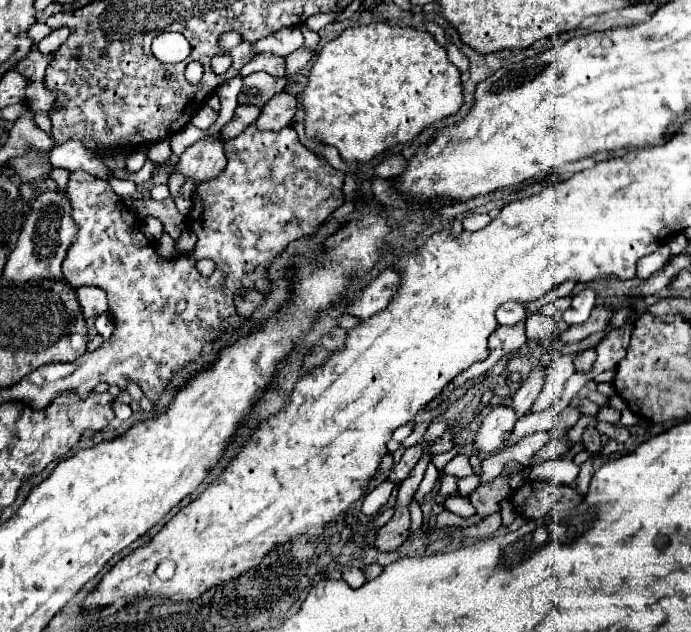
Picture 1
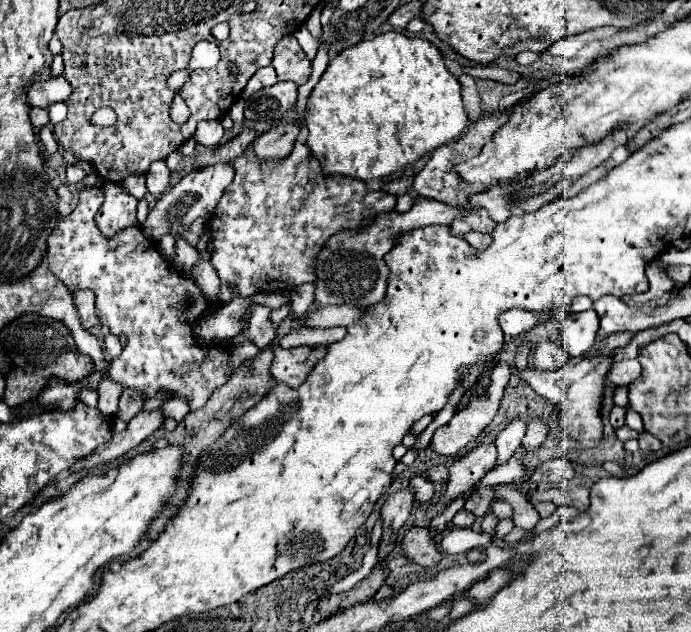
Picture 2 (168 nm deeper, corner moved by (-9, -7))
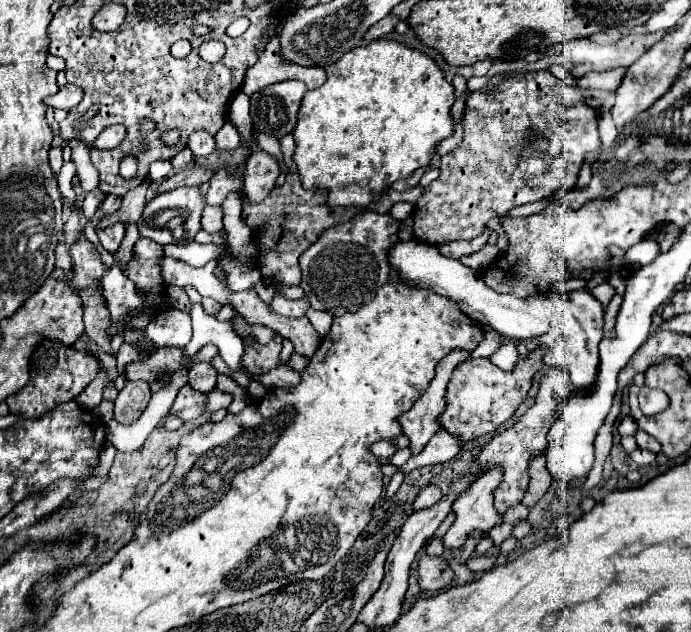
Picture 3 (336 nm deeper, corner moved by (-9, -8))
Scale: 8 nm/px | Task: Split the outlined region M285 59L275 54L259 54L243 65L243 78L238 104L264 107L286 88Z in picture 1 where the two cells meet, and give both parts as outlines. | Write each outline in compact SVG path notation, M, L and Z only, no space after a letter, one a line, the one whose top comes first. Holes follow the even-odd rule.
M259 54L243 65L240 75L245 78L253 73L270 73L275 77L285 78L286 67L284 57L275 54Z
M257 72L243 78L241 92L238 93L238 104L249 104L264 107L286 88L283 77L275 77L270 73Z

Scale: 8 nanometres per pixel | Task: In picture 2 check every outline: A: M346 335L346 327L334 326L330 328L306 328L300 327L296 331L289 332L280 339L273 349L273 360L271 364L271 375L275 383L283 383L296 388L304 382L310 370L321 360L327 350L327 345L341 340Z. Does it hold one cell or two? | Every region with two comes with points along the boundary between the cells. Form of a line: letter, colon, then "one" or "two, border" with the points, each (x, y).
A: two, border (278, 343), (286, 349), (303, 344), (323, 344), (326, 346)

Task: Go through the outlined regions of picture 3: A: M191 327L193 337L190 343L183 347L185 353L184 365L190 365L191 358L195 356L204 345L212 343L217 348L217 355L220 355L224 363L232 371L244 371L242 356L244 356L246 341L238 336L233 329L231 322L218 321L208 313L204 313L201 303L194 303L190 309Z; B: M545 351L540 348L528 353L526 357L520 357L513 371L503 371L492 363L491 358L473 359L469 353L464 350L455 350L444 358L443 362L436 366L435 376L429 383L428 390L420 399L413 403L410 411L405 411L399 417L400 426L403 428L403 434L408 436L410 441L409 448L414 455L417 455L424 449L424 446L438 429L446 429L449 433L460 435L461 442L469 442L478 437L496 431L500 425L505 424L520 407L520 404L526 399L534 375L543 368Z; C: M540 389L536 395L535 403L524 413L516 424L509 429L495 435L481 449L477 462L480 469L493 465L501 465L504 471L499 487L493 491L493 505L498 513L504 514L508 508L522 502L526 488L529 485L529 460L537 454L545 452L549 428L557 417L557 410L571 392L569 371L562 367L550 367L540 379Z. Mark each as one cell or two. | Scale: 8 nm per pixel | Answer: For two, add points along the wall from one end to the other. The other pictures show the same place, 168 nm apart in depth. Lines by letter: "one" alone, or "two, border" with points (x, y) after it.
A: one
B: two, border (471, 358), (463, 360), (450, 375), (446, 387), (444, 410), (438, 419), (441, 427)
C: one

